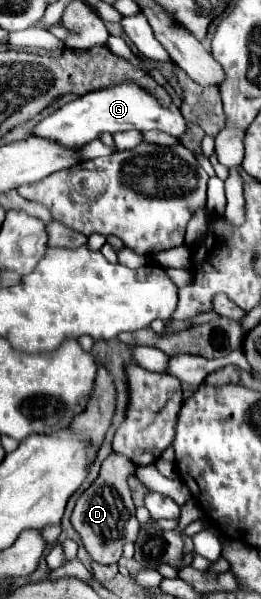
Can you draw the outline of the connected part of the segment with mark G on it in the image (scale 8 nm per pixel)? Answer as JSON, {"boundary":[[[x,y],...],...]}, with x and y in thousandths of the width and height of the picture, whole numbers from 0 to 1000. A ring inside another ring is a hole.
{"boundary":[[[483,135],[460,142],[330,155],[253,172],[238,182],[207,185],[161,205],[146,205],[130,215],[130,225],[176,229],[176,232],[222,232],[222,239],[238,239],[245,245],[291,245],[291,242],[314,245],[375,232],[383,222],[398,219],[444,222],[444,219],[498,219],[498,215],[529,215],[529,219],[605,215],[644,225],[690,229],[713,219],[713,202],[697,199],[697,189],[674,175],[628,179],[621,172],[605,172],[605,165],[575,152],[559,152],[552,145],[506,135]]]}

